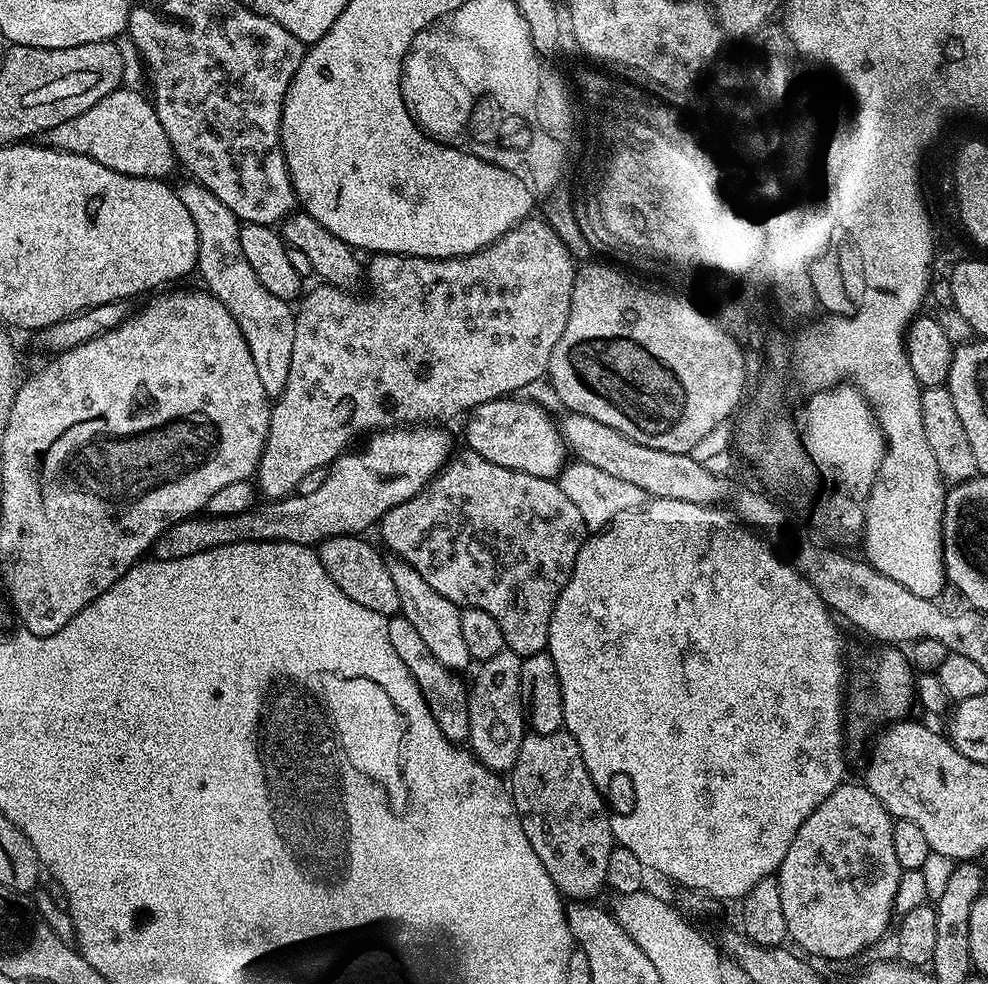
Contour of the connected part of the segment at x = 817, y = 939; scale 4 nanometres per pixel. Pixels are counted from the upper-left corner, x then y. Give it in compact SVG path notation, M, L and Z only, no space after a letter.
M862 782L839 784L834 790L834 794L830 794L830 798L826 798L826 802L822 802L822 806L818 806L818 810L814 810L814 814L810 814L810 818L806 818L806 822L802 822L798 834L794 834L794 842L790 842L790 850L786 850L786 858L782 858L778 873L780 889L782 890L782 911L786 914L788 934L791 943L801 953L807 954L812 958L821 956L824 960L848 960L851 956L856 956L859 952L866 951L871 944L878 943L887 932L889 935L890 929L894 924L892 903L898 894L898 882L902 871L898 858L894 855L893 823L894 817L888 813L886 806L882 806L882 802L878 802L878 798L874 798L874 794Z

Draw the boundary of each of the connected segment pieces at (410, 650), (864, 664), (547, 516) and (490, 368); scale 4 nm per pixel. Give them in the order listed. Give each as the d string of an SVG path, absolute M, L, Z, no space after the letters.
M403 614L391 617L388 621L388 629L390 630L390 646L394 646L398 658L402 658L406 670L410 670L412 680L418 682L418 690L422 690L434 722L438 722L438 728L442 730L447 740L467 741L470 730L469 685L465 681L463 684L456 677L459 675L455 671L442 666L442 662L438 662L438 658L434 658L434 653L426 647L426 641L418 634L418 630L414 630L414 626L410 626L410 622Z
M880 646L877 652L872 652L860 664L856 677L851 677L850 691L846 696L846 716L856 728L864 728L868 720L873 720L879 726L889 722L900 722L911 710L916 697L917 677L914 675L912 661L899 647Z
M464 450L461 456L453 455L448 463L441 468L440 475L432 477L423 492L414 494L412 498L394 506L390 512L387 512L379 522L378 531L380 531L381 538L384 539L383 547L385 549L387 549L386 547L393 548L399 559L414 566L414 570L418 570L418 574L422 574L422 578L426 578L426 582L430 582L430 586L434 586L434 590L438 590L438 594L442 594L442 598L454 602L461 610L466 608L486 610L490 614L490 618L494 618L494 622L498 622L498 626L502 626L507 651L516 652L522 658L533 656L547 649L552 611L574 570L574 562L586 539L584 519L578 506L574 506L574 502L570 502L570 498L566 498L566 494L562 494L556 480L538 478L534 474L498 466L471 450Z
M529 218L529 219L527 219L527 220L524 220L524 221L523 221L523 222L522 222L522 223L520 223L520 224L517 224L517 225L516 225L516 227L515 227L515 228L511 228L511 230L509 230L509 232L507 232L507 233L506 233L506 234L502 234L502 238L498 238L498 239L497 239L497 240L495 240L495 241L494 241L494 242L493 242L493 244L491 244L491 245L490 245L490 246L486 246L486 247L485 247L485 248L483 248L483 249L482 249L482 250L478 250L478 251L477 251L477 252L475 252L475 253L474 253L474 254L470 254L470 255L469 255L469 256L459 256L459 257L458 257L458 258L446 258L446 259L445 259L445 260L435 260L435 259L434 259L434 258L418 258L418 257L417 257L417 256L399 256L399 255L398 255L398 254L386 254L386 253L385 253L385 252L382 252L382 253L379 253L379 254L376 254L376 255L373 255L373 256L372 256L372 257L371 257L371 259L369 259L369 260L368 260L368 262L367 262L367 264L366 264L366 284L369 284L369 286L370 286L370 287L372 287L372 296L356 296L356 295L360 295L360 294L353 294L353 293L352 293L352 292L351 292L351 291L348 291L348 290L345 290L345 289L342 289L342 288L335 288L335 286L333 286L333 285L332 285L332 284L326 284L326 283L321 283L321 284L320 284L320 285L319 285L319 287L320 287L320 288L316 288L316 289L314 289L314 290L313 290L313 292L308 292L308 291L305 291L305 292L304 292L304 293L303 293L303 296L302 296L302 299L301 299L301 300L300 300L300 301L299 301L299 304L300 304L300 303L301 303L301 304L300 304L300 308L299 308L299 304L298 304L298 307L297 307L297 308L296 308L296 309L295 309L295 313L296 313L296 325L295 325L295 326L294 326L294 354L290 354L290 374L289 374L289 375L288 375L288 376L287 376L287 378L286 378L286 386L285 386L285 387L284 387L284 389L283 389L283 390L282 390L282 394L281 394L281 395L280 395L280 396L278 396L278 397L275 397L275 400L274 400L274 403L273 403L273 404L272 404L272 405L271 405L271 409L272 409L272 413L271 413L271 414L270 414L270 426L269 426L269 427L268 427L268 437L267 437L267 438L266 438L266 446L265 446L265 447L264 447L264 449L263 449L263 450L262 450L262 454L261 454L261 455L260 455L260 467L259 467L259 469L258 469L258 475L257 475L257 476L256 476L256 477L255 477L255 480L254 480L254 484L255 484L255 487L256 487L256 488L257 488L257 489L258 489L258 492L259 492L259 495L260 495L260 496L261 496L261 497L264 497L264 498L267 498L267 499L268 499L268 500L269 500L269 501L271 501L271 500L283 500L283 499L284 499L284 497L286 497L286 496L291 496L291 495L293 495L293 493L295 493L295 492L296 492L296 487L297 487L297 486L298 486L298 482L302 482L302 477L303 477L303 476L304 476L304 475L306 475L306 474L310 474L310 470L318 470L318 469L319 469L319 468L322 468L322 469L327 469L327 468L328 468L328 467L329 467L329 465L331 465L331 463L332 463L332 461L334 461L334 460L336 460L336 459L337 459L337 458L338 458L338 457L339 457L339 456L340 456L340 455L341 455L341 454L342 454L342 453L343 453L343 452L344 452L344 451L345 451L345 449L347 449L347 448L348 448L348 447L349 447L349 445L351 445L351 444L348 444L348 443L350 443L350 442L351 442L351 440L352 440L352 439L354 439L354 438L355 438L355 436L360 436L360 435L362 435L362 434L363 434L363 432L368 432L368 433L367 433L367 434L372 434L372 433L375 433L375 432L376 432L376 431L377 431L377 430L387 430L387 429L390 429L390 428L394 428L394 427L397 427L397 426L420 426L420 425L423 425L423 424L424 424L424 423L425 423L425 422L444 422L444 421L440 421L440 420L448 420L448 419L450 419L450 418L451 418L451 416L456 416L456 415L458 415L458 414L459 414L459 412L461 412L461 414L464 414L464 413L467 413L467 412L468 412L468 411L469 411L469 410L471 410L471 409L473 409L473 408L477 408L477 406L478 406L478 405L479 405L479 404L485 404L485 403L486 403L486 402L490 402L490 401L491 401L491 400L499 400L499 399L501 399L501 398L508 398L508 397L511 397L511 396L512 396L512 395L513 395L513 394L516 394L516 393L519 393L519 392L516 392L516 391L518 391L518 390L519 390L519 388L524 388L524 387L526 387L526 386L527 386L527 384L532 384L532 383L534 383L534 382L535 382L535 380L536 380L536 379L538 379L538 378L539 378L539 376L541 376L541 377L543 377L543 376L544 376L544 375L545 375L545 373L547 373L547 371L548 371L548 363L549 363L549 362L550 362L550 354L551 354L551 353L552 353L552 351L553 351L553 350L554 350L554 346L555 346L555 345L556 345L556 344L557 344L557 343L558 343L558 338L562 338L562 330L566 330L566 318L570 318L570 298L571 298L571 297L572 297L572 291L573 291L573 290L574 290L574 278L575 278L575 277L576 277L576 269L577 269L577 265L576 265L576 264L575 264L575 263L574 263L574 257L573 257L573 256L571 256L571 254L570 254L570 253L569 253L569 252L568 252L568 251L567 251L567 250L566 250L566 246L562 246L562 238L558 238L558 234L554 234L554 230L553 230L553 229L552 229L552 227L550 227L550 225L549 225L549 224L546 224L546 223L544 223L544 221L543 221L543 219L540 219L540 218Z

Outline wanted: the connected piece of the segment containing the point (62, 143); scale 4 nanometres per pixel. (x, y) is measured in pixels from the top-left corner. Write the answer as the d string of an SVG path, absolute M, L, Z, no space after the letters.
M119 87L106 94L90 110L82 110L70 122L62 122L46 133L46 144L63 152L73 152L89 156L94 162L102 162L110 170L127 176L150 176L154 180L164 180L172 171L177 171L176 152L158 122L156 109L143 91Z

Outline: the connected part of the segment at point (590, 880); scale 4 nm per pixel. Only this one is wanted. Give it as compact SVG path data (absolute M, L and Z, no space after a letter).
M567 730L554 734L532 732L525 735L510 779L512 800L522 818L522 830L526 830L530 846L534 846L534 854L542 858L542 866L546 866L550 878L554 878L558 890L569 901L591 901L592 895L606 884L606 866L610 866L610 854L614 847L612 816L604 805L601 789L590 778L586 762L582 762L582 750L578 750L578 742L574 742Z

